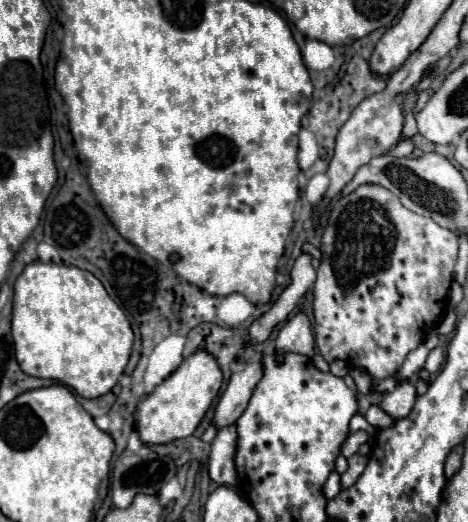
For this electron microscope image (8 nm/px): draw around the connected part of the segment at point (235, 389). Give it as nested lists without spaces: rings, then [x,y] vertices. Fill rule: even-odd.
[[[262,360],[248,362],[244,370],[232,374],[228,388],[226,388],[224,396],[220,398],[216,412],[214,412],[214,424],[218,428],[230,426],[240,418],[240,414],[246,410],[250,396],[252,396],[256,384],[260,382],[262,374],[264,374]]]

